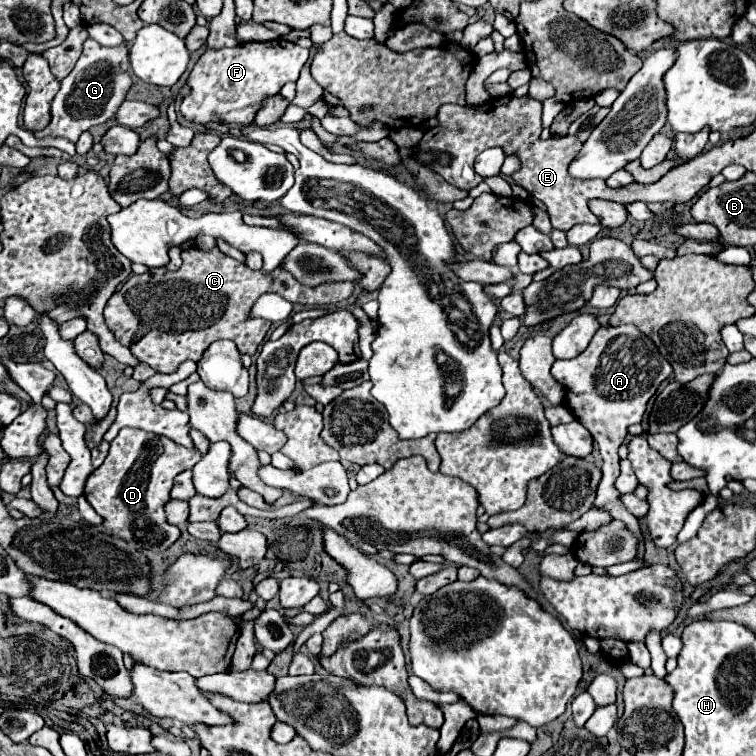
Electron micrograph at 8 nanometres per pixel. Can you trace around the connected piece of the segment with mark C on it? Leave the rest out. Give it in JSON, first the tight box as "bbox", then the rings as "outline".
{"bbox":[104,247,354,373],"outline":[[[192,247],[190,251],[182,251],[182,267],[178,271],[168,271],[166,267],[160,269],[150,269],[142,275],[132,275],[120,291],[116,291],[106,309],[104,309],[104,319],[106,325],[114,331],[116,339],[130,347],[132,353],[142,361],[148,363],[152,369],[158,373],[174,373],[178,365],[186,359],[198,361],[202,353],[208,349],[210,343],[218,339],[230,339],[236,343],[240,353],[254,355],[262,339],[266,337],[266,331],[270,329],[270,321],[264,319],[252,319],[250,309],[256,303],[256,299],[264,293],[278,293],[284,299],[292,303],[304,303],[304,305],[336,305],[350,297],[354,291],[354,283],[324,283],[320,287],[304,287],[300,281],[296,281],[288,271],[282,267],[266,273],[266,271],[250,271],[244,263],[240,261],[230,261],[230,257],[222,255],[218,247],[202,251],[198,247]]]}

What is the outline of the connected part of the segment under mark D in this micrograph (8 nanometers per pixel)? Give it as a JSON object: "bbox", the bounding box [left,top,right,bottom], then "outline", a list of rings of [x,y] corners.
{"bbox":[84,427,200,551],"outline":[[[126,427],[110,443],[106,461],[88,477],[84,495],[104,519],[104,527],[110,529],[112,535],[122,537],[128,543],[140,543],[150,551],[166,551],[180,537],[180,529],[170,525],[164,513],[174,477],[192,469],[200,457],[196,447],[180,447],[178,443],[172,443],[172,439]]]}

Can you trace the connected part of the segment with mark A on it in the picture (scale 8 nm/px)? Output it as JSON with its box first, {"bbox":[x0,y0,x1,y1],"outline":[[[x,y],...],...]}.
{"bbox":[552,325,672,539],"outline":[[[636,325],[600,327],[588,349],[574,359],[558,359],[552,365],[552,375],[566,389],[566,405],[572,409],[574,417],[592,433],[594,441],[600,445],[602,455],[602,481],[598,485],[596,501],[604,507],[612,519],[620,519],[626,527],[642,539],[638,519],[620,503],[620,491],[614,489],[616,475],[620,475],[620,455],[618,449],[628,437],[628,427],[642,423],[646,405],[656,393],[660,383],[672,375],[672,365],[660,355],[658,347],[648,339]]]}

